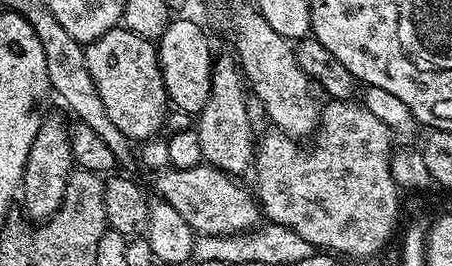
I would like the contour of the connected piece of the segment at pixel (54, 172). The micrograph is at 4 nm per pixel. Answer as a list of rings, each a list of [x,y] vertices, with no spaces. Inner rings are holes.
[[[46,117],[41,123],[39,132],[35,132],[35,144],[31,144],[31,152],[27,156],[25,175],[21,178],[19,202],[25,205],[23,211],[26,219],[41,224],[53,217],[63,204],[67,192],[67,180],[73,173],[75,165],[72,158],[70,127],[61,118]]]

